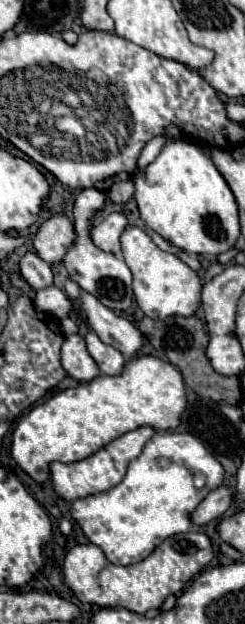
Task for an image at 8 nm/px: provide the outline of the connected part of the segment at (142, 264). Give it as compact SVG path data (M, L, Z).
M127 227L121 235L121 247L127 267L133 273L133 295L139 309L151 319L173 315L195 315L201 305L201 279L177 255L161 251L139 227Z

